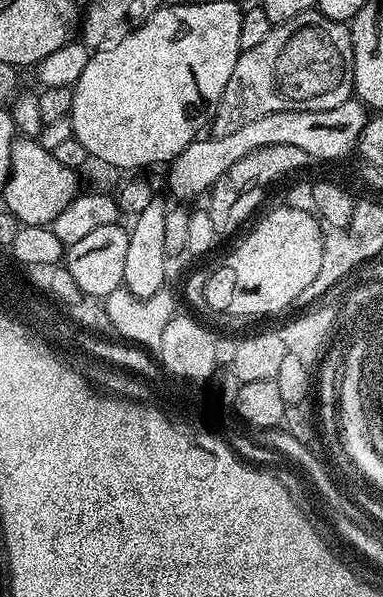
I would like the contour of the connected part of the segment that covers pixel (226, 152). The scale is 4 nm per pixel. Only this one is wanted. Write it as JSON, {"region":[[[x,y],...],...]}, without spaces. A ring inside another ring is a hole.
{"region":[[[350,98],[331,110],[308,112],[299,106],[285,106],[282,112],[265,110],[251,122],[239,126],[239,130],[231,130],[226,136],[213,136],[192,140],[183,151],[168,165],[169,188],[178,196],[178,201],[187,202],[192,196],[208,193],[219,178],[239,162],[247,154],[267,146],[296,146],[310,161],[341,160],[349,151],[358,147],[365,129],[367,109],[360,100]]]}

